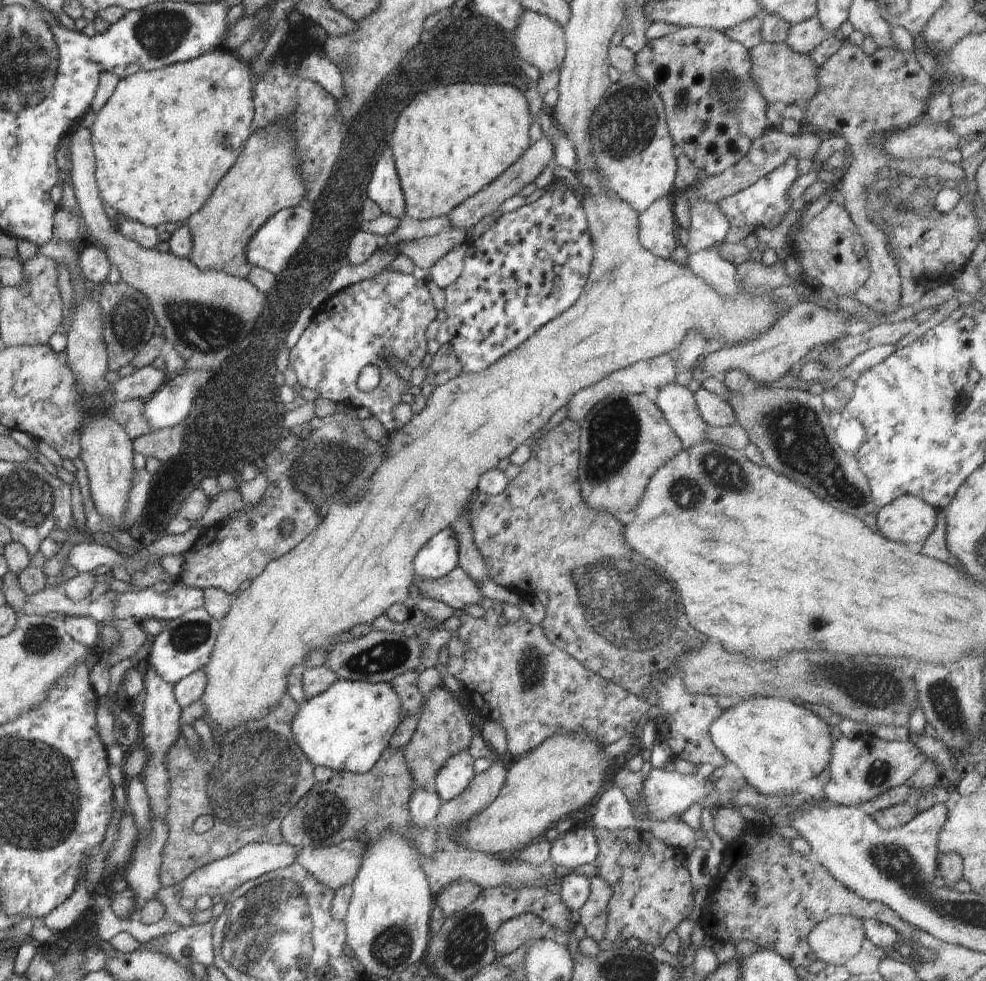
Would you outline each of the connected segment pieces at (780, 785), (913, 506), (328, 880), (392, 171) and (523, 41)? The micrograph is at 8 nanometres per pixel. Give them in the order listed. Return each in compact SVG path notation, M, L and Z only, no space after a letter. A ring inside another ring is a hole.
M758 697L726 709L709 728L714 746L730 762L734 762L743 774L742 780L766 797L783 797L802 790L810 778L824 771L831 762L833 741L830 729L814 711L803 707L800 702L783 698Z
M904 495L878 509L875 530L900 544L922 544L934 530L938 510L921 498Z
M348 839L329 847L304 847L298 850L295 862L335 894L342 887L352 886L362 866L367 844L370 843Z
M390 146L380 156L367 187L367 198L381 208L384 215L402 218L405 214L405 198L399 183L397 168Z
M525 10L514 37L522 61L529 62L542 74L550 74L560 68L565 57L566 43L564 29L555 20Z

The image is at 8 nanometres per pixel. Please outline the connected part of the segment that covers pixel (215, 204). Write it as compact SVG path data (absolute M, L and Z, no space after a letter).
M283 121L273 123L264 133L254 131L243 146L234 166L222 177L214 188L210 198L204 206L188 218L188 228L192 237L192 248L187 259L202 272L222 271L227 275L246 279L251 271L251 264L247 259L246 247L250 239L277 212L302 204L305 195L305 184L295 168L293 156L293 139L289 129Z

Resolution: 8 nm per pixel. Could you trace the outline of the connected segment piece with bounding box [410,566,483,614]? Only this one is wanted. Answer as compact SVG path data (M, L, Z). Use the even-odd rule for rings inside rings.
M457 566L448 575L436 580L423 579L414 574L411 580L410 596L432 598L448 604L450 608L458 610L466 605L474 605L478 614L483 612L481 600L483 595L476 588L474 581Z

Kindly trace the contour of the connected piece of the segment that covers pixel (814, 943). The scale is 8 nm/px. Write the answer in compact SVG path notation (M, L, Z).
M852 915L833 916L809 934L808 944L816 960L828 965L844 965L862 949L865 930L862 919Z

